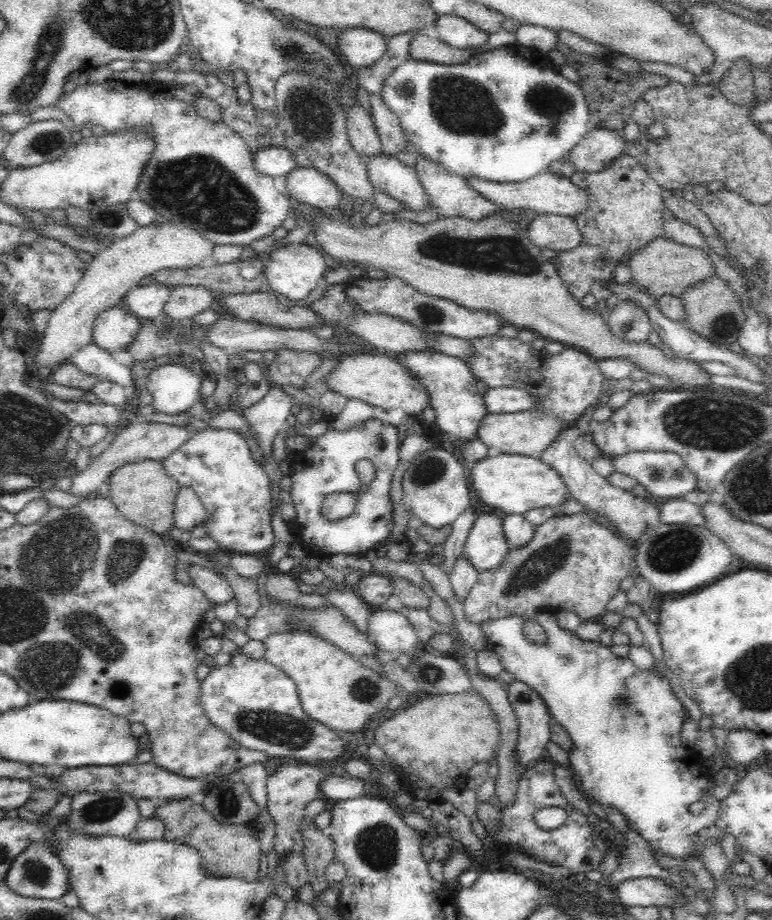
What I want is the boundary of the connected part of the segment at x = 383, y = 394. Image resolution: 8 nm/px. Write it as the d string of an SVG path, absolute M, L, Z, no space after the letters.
M360 353L348 356L337 356L334 368L325 376L328 391L342 394L350 400L361 400L374 408L386 411L391 408L402 408L408 415L419 414L428 406L428 391L402 368L396 359L382 353Z

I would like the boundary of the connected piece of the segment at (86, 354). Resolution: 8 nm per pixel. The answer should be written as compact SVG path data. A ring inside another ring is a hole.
M88 343L68 360L82 372L97 376L99 381L112 382L129 393L138 391L131 366L118 362L105 348Z

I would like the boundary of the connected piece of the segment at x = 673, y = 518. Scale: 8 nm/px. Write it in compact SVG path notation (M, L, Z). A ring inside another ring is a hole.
M674 497L660 502L659 522L664 524L684 523L686 525L702 525L704 517L695 504L683 497Z

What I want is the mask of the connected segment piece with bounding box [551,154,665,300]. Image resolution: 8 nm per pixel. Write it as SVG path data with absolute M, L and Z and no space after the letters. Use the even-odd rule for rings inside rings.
M624 154L616 158L602 172L579 172L569 177L570 182L578 189L586 191L586 206L583 211L573 214L573 222L576 223L580 231L580 243L572 250L562 250L556 253L556 258L551 262L555 266L555 270L566 285L568 294L579 300L584 298L586 294L590 294L590 286L595 280L606 280L614 278L612 270L617 260L625 259L627 262L631 256L634 256L640 248L646 246L648 242L652 242L654 238L659 238L663 235L662 213L665 208L662 204L662 195L665 191L651 177L644 167L629 154Z

